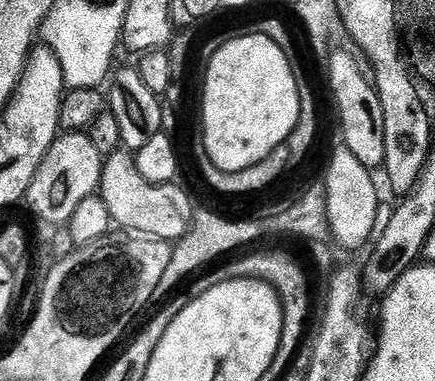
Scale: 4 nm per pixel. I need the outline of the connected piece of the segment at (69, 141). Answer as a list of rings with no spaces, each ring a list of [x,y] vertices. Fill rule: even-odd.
[[[87,132],[57,136],[30,183],[27,204],[32,204],[33,211],[42,220],[49,221],[52,227],[67,226],[78,205],[99,190],[100,172],[104,169],[104,162],[105,158],[101,157],[98,147],[94,147]]]

